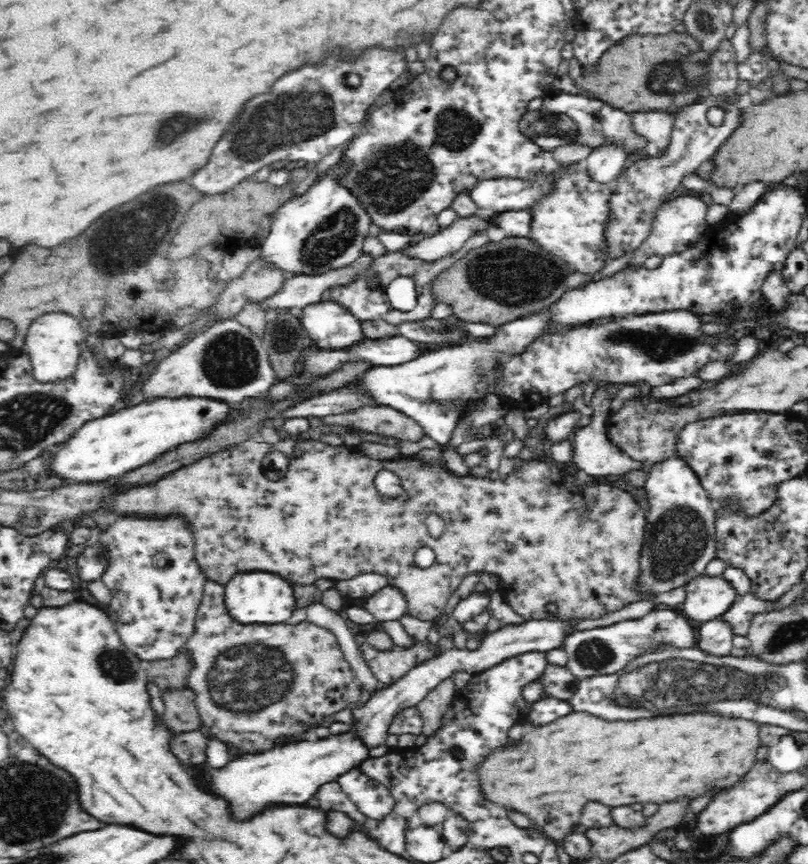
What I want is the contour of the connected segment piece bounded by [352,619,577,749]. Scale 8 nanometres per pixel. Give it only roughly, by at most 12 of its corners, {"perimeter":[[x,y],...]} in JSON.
{"perimeter":[[529,620],[446,648],[353,710],[373,749],[454,672],[560,647],[577,621]]}

